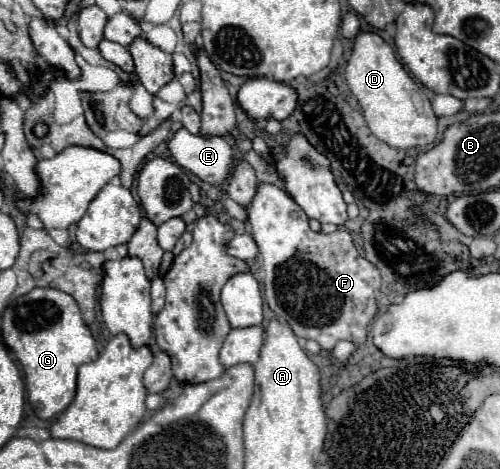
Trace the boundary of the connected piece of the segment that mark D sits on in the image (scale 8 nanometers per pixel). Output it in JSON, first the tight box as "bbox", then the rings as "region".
{"bbox":[346,30,436,148],"region":[[[374,30],[358,32],[346,64],[346,82],[358,100],[368,128],[392,148],[426,148],[436,138],[436,114],[424,88],[404,70],[390,44]]]}

